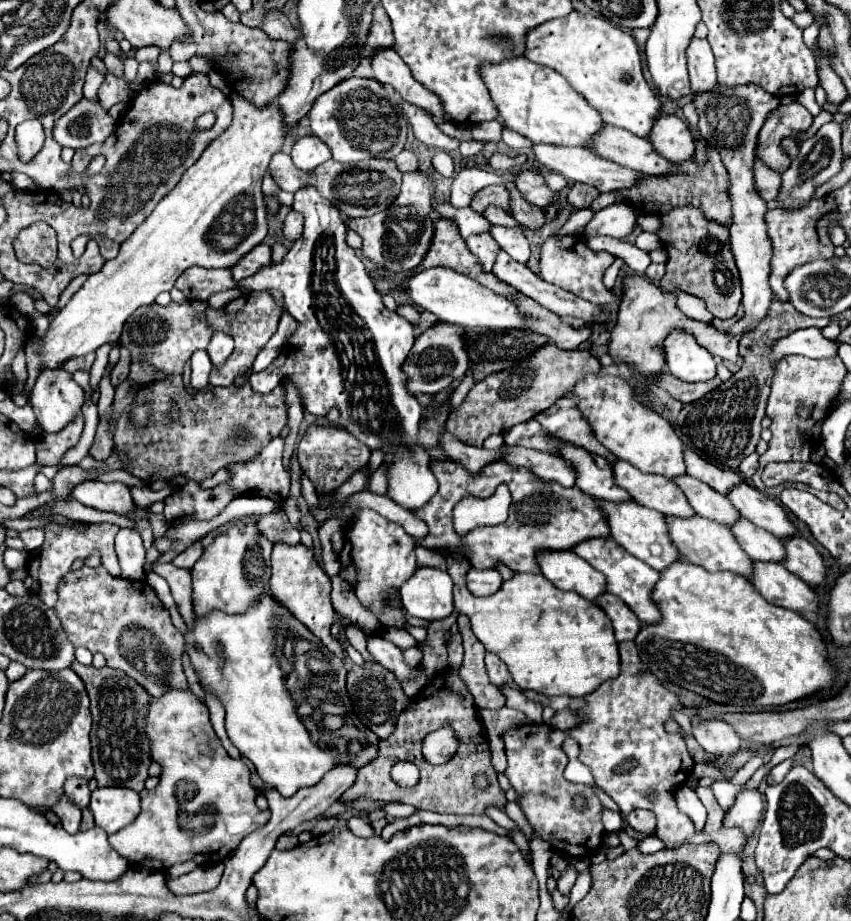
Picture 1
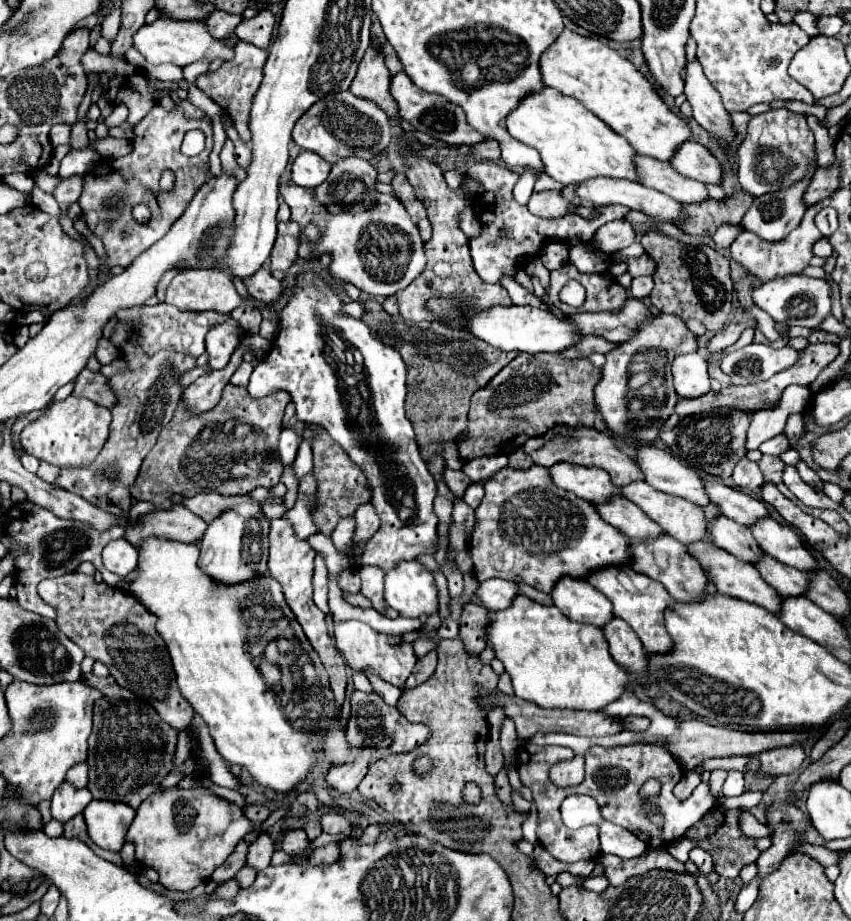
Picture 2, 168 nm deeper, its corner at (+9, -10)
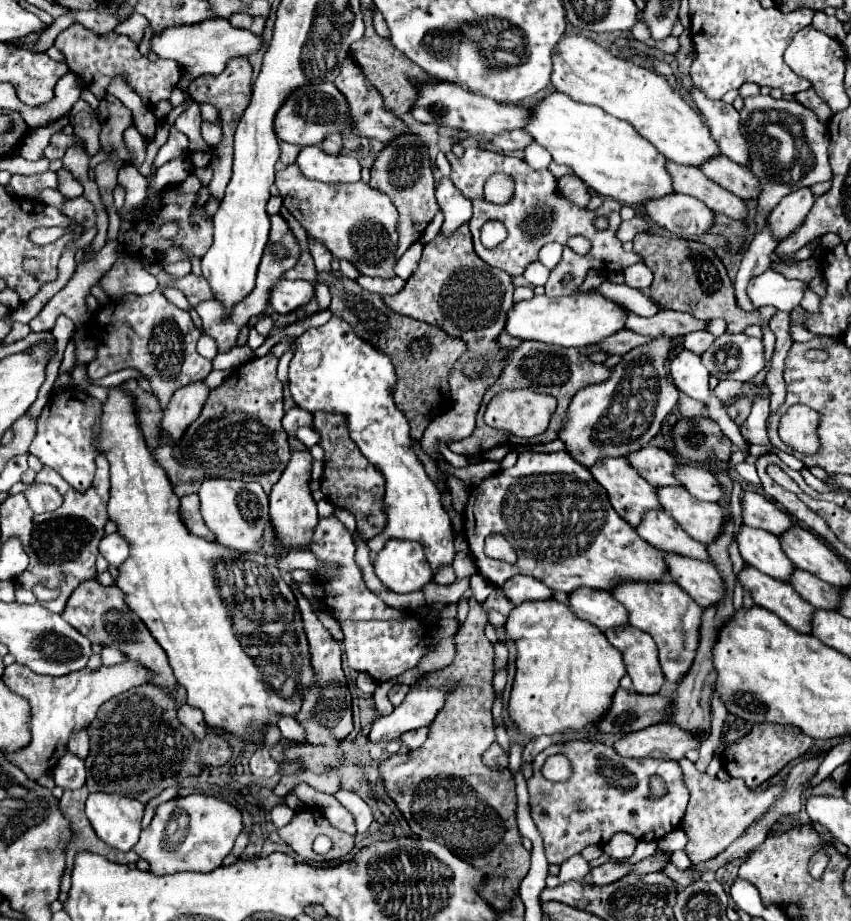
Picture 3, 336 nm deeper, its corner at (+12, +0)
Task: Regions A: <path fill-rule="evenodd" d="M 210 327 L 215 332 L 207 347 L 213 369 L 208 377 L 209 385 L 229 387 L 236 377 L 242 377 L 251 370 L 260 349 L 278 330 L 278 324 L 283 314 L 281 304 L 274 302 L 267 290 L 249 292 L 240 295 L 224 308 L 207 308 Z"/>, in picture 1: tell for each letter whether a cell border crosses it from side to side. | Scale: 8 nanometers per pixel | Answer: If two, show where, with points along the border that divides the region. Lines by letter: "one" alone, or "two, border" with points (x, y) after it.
A: two, border (215, 332), (217, 330), (227, 332), (232, 337), (234, 348), (223, 363), (213, 366)

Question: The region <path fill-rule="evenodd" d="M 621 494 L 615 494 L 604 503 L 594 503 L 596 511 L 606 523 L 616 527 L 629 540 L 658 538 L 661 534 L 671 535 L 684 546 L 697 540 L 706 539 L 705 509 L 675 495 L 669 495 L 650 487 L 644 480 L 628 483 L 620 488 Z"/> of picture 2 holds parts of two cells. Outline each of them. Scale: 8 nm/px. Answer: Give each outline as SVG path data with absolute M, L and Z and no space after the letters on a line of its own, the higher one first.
M644 480L628 483L628 485L622 486L620 491L625 498L632 501L632 503L636 503L637 507L645 512L645 515L648 515L654 523L657 523L663 529L664 534L671 535L674 539L683 543L684 546L690 545L697 540L706 539L707 518L704 508L696 506L687 499L682 499L682 497L657 491Z
M615 494L608 502L593 502L593 506L606 523L616 527L629 540L658 538L664 534L657 523L622 494Z

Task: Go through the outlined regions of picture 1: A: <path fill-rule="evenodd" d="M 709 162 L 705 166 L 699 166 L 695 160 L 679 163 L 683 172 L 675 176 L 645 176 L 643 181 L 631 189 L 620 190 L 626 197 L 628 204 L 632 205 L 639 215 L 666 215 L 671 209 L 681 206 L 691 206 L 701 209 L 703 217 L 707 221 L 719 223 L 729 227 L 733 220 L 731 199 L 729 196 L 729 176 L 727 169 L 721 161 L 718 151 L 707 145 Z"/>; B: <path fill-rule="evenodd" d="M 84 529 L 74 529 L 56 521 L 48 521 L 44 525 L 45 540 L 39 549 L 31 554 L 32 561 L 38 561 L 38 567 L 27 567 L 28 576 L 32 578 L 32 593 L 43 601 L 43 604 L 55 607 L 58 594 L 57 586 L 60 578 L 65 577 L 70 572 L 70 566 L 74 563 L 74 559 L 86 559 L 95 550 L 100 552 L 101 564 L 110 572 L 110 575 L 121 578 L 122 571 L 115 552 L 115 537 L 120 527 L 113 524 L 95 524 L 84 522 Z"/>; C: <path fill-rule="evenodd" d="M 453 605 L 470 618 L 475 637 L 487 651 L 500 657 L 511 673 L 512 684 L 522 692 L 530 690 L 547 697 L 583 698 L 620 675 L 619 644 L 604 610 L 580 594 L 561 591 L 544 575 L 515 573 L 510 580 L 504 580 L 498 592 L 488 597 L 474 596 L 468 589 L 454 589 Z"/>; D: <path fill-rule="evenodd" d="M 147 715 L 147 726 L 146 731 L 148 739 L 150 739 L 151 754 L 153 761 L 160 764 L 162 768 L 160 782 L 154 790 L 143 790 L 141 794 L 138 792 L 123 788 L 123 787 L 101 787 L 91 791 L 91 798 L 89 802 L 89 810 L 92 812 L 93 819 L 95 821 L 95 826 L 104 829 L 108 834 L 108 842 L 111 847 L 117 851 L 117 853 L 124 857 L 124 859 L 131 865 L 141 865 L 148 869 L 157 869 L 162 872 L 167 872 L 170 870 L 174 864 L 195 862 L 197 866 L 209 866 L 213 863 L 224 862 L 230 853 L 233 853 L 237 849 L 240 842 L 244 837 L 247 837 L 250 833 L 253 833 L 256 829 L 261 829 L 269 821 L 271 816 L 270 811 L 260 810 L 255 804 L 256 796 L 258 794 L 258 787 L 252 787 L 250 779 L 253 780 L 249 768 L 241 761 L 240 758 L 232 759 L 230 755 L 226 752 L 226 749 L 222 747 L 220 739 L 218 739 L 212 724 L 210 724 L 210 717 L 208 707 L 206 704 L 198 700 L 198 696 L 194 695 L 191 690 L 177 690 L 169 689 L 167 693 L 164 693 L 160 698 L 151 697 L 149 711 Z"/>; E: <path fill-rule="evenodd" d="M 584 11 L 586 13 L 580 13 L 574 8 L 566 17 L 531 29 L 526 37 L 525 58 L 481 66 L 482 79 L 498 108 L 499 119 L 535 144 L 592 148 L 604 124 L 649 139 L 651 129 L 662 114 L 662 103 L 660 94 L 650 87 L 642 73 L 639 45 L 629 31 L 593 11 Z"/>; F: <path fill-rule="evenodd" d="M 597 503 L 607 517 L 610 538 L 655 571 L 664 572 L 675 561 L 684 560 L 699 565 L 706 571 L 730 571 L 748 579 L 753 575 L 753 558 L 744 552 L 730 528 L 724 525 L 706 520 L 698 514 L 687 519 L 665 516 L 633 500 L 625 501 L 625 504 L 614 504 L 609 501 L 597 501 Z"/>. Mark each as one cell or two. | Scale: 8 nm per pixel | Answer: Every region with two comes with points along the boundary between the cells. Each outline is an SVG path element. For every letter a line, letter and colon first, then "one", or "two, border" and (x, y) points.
A: one
B: one
C: one
D: two, border (141, 794), (138, 814), (128, 824), (108, 835)
E: two, border (525, 58), (553, 68), (561, 74), (600, 114), (601, 119), (605, 123)
F: two, border (665, 516), (667, 531), (681, 559)

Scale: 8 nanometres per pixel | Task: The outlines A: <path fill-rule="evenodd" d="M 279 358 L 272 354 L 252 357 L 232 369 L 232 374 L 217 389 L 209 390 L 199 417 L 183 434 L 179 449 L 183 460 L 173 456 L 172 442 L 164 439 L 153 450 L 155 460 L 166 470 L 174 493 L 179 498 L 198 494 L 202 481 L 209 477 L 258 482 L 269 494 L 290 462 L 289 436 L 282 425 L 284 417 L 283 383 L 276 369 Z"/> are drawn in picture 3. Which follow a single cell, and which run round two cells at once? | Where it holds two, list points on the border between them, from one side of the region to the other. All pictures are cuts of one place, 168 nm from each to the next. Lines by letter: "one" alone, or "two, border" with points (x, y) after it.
A: one

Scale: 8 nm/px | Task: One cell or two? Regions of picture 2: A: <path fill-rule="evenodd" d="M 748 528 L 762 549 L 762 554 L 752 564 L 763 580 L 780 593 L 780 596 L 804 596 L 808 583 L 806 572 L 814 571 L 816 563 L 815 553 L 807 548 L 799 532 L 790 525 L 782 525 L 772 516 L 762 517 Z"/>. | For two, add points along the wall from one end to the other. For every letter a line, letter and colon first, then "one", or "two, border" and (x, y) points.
A: two, border (762, 552), (770, 554), (785, 564), (806, 571)

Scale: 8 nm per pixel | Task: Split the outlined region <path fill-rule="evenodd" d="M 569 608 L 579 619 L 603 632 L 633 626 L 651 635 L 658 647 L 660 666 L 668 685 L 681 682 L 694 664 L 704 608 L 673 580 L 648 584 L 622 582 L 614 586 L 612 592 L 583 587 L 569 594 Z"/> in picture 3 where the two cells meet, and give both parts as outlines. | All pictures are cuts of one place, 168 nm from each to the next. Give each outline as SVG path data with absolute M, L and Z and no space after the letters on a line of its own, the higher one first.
M673 580L648 584L622 582L614 586L612 595L619 603L626 606L629 613L629 626L641 629L654 639L666 684L672 683L672 686L675 686L681 682L694 664L704 608Z
M580 588L569 594L569 608L586 622L606 632L629 626L626 606L619 603L612 592Z

